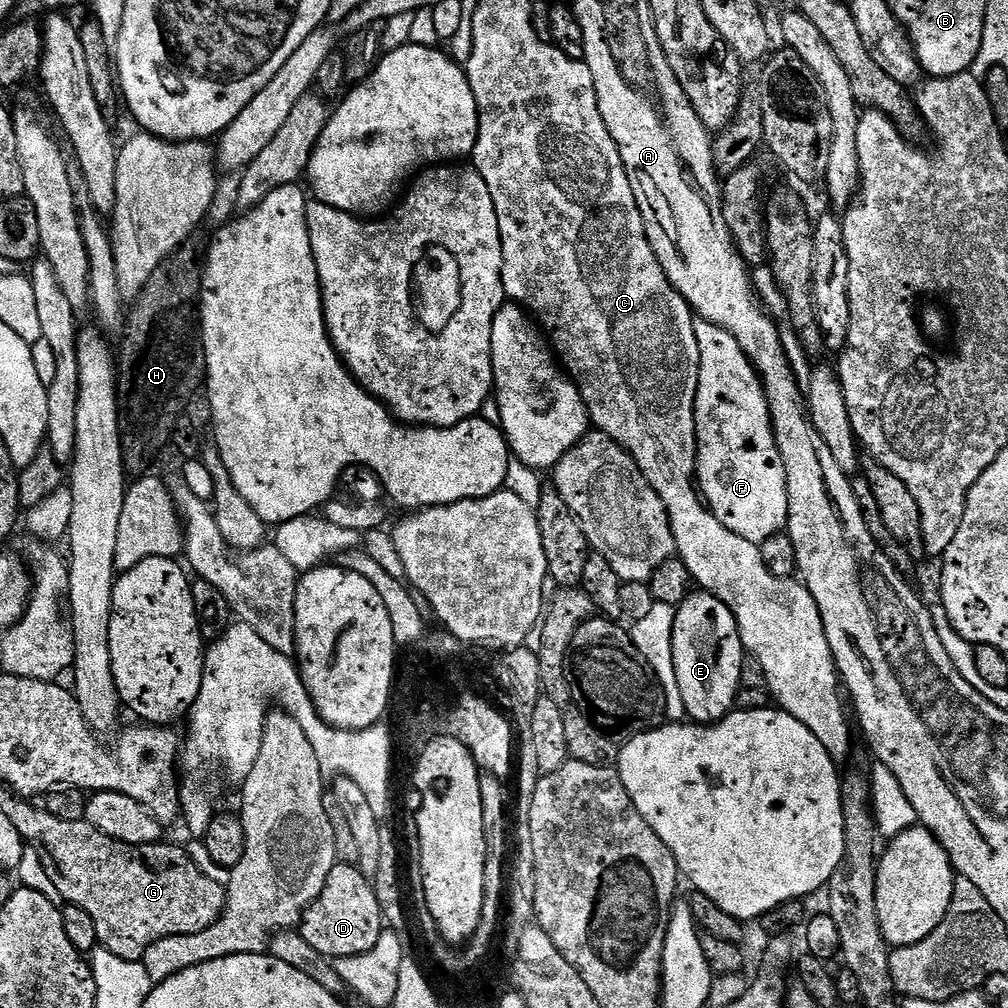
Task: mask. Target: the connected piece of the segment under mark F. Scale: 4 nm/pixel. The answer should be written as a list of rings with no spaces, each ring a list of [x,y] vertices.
[[[697,319],[694,334],[698,338],[700,373],[696,395],[696,478],[698,491],[709,512],[713,512],[738,538],[760,545],[766,538],[781,535],[788,527],[788,491],[786,472],[772,434],[768,400],[755,369],[729,332]]]

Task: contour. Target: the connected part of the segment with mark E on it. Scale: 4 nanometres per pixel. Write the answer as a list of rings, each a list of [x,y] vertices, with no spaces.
[[[696,590],[676,609],[674,630],[674,674],[678,674],[678,690],[689,721],[709,725],[724,719],[737,707],[742,662],[746,649],[734,614],[716,596]]]

